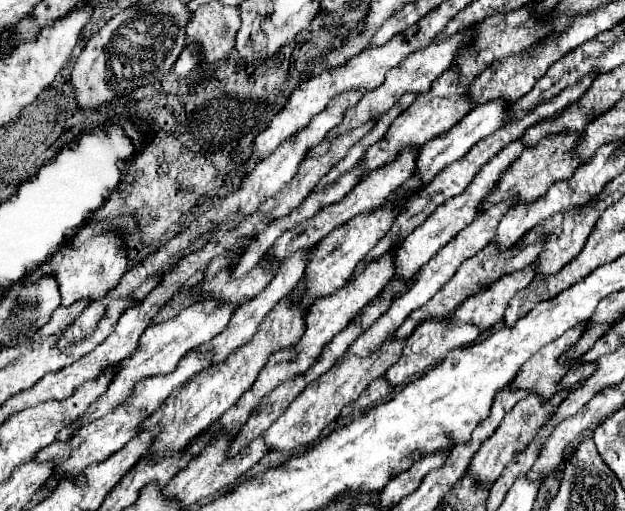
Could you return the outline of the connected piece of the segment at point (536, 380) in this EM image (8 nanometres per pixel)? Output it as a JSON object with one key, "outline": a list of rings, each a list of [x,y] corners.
{"outline":[[[580,323],[578,327],[572,327],[570,331],[566,331],[566,335],[558,337],[554,343],[548,343],[546,347],[542,347],[542,351],[538,351],[538,355],[532,355],[524,365],[522,365],[522,371],[518,371],[516,379],[512,381],[516,387],[526,387],[530,389],[532,393],[538,391],[538,395],[542,397],[552,397],[554,393],[562,391],[564,387],[572,387],[572,383],[580,381],[580,379],[588,379],[592,373],[594,373],[594,363],[582,363],[582,367],[574,367],[576,359],[570,359],[570,365],[564,365],[564,363],[558,363],[558,355],[562,355],[562,351],[566,351],[566,347],[574,345],[580,337],[582,337],[582,331],[586,329],[586,323]]]}

